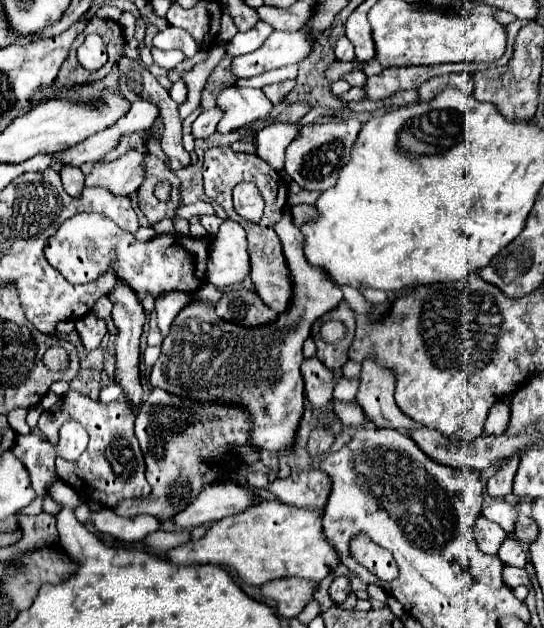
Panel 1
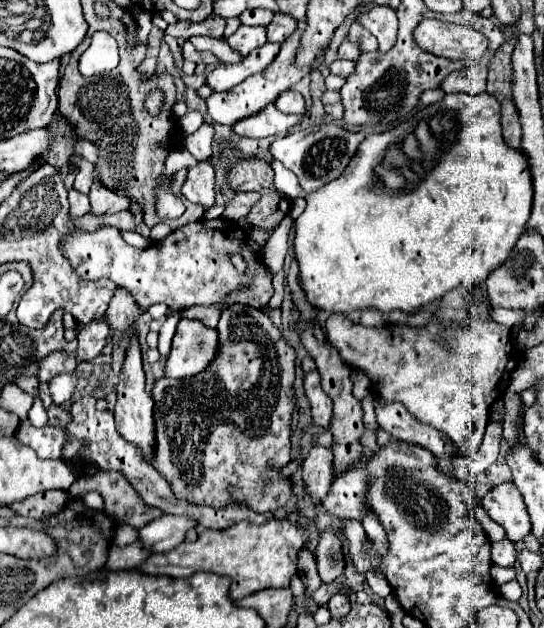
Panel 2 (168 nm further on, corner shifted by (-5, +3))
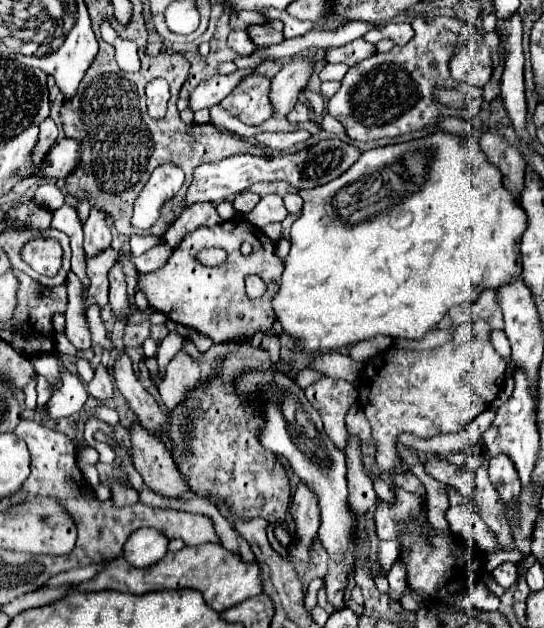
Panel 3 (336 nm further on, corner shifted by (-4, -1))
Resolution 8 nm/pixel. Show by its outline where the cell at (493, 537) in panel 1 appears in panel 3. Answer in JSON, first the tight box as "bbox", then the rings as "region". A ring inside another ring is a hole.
{"bbox":[492,563,518,589],"region":[[[502,563],[492,571],[492,577],[498,585],[502,585],[504,589],[510,589],[518,579],[518,569],[514,563]]]}

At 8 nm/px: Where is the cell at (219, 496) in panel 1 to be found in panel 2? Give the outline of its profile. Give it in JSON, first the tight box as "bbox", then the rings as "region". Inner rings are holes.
{"bbox":[139,515,197,553],"region":[[[163,515],[139,529],[139,539],[155,553],[177,547],[189,529],[197,527],[197,521],[189,515]]]}

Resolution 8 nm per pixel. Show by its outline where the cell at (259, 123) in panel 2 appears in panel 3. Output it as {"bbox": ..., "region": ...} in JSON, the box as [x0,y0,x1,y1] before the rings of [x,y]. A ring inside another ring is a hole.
{"bbox":[256,131,310,151],"region":[[[296,131],[296,133],[258,133],[256,141],[264,147],[276,149],[276,151],[288,151],[296,143],[302,143],[310,139],[308,131]]]}

